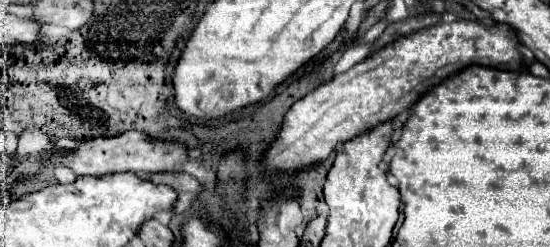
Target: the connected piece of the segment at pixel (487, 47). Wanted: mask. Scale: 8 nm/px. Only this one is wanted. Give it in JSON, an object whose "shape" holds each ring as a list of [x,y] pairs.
{"shape":[[[461,20],[399,38],[293,104],[277,140],[265,152],[265,162],[271,168],[285,172],[321,162],[335,150],[337,142],[345,142],[347,138],[395,118],[411,108],[425,92],[435,88],[435,84],[441,84],[445,78],[473,64],[497,70],[517,70],[517,66],[523,64],[523,58],[515,32],[505,28],[505,24],[483,26],[479,22]]]}

